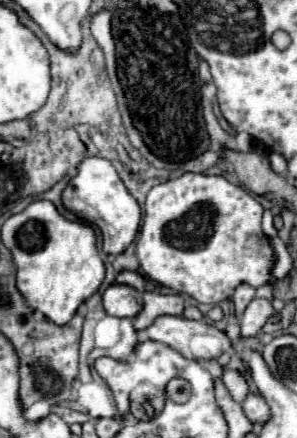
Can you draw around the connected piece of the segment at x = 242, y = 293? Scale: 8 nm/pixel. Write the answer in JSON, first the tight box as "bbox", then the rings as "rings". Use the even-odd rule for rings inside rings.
{"bbox":[232,285,254,317],"rings":[[[240,285],[240,287],[236,289],[236,293],[232,295],[232,301],[234,301],[234,305],[236,305],[236,317],[240,317],[240,315],[244,313],[246,305],[248,305],[252,299],[254,299],[254,287],[250,287],[250,285]]]}

